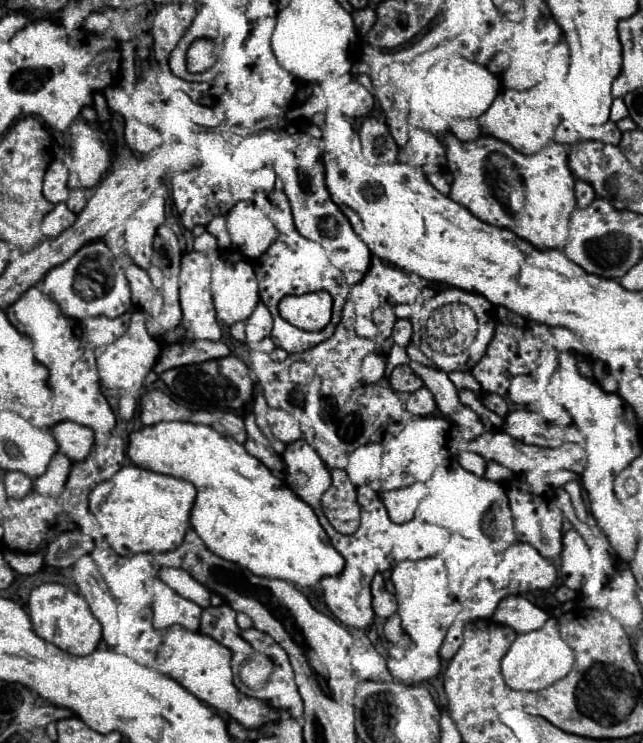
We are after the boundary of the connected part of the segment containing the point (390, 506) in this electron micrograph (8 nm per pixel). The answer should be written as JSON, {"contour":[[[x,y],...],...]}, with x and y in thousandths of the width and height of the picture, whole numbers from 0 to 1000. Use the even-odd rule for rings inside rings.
{"contour":[[[639,651],[633,657],[596,662],[596,678],[608,694],[611,703],[627,705],[642,697],[649,678],[661,668],[661,654],[658,651]]]}

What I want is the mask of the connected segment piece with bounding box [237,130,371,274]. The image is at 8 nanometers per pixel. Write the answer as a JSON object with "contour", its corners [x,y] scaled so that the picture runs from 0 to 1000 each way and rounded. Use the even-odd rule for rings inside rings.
{"contour":[[[409,175],[387,186],[378,186],[369,197],[375,205],[375,221],[381,229],[403,229],[409,226],[409,215],[425,223],[431,237],[440,242],[440,256],[453,272],[459,304],[468,318],[496,326],[512,350],[527,363],[555,363],[571,366],[577,355],[577,339],[558,323],[558,318],[549,312],[540,291],[527,283],[527,277],[515,269],[512,256],[505,250],[505,223],[502,223],[502,199],[499,186],[465,175],[465,178],[446,178],[446,175]]]}

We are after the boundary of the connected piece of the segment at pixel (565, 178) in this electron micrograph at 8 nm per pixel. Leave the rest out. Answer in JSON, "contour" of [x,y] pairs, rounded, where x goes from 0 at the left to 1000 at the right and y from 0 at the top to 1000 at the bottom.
{"contour":[[[698,175],[680,178],[692,194],[695,223],[705,234],[701,269],[723,277],[745,296],[788,307],[832,334],[872,334],[882,320],[885,291],[894,275],[894,237],[882,226],[882,199],[851,191],[832,207],[810,207],[795,194],[767,183],[748,183],[736,191],[717,191]]]}

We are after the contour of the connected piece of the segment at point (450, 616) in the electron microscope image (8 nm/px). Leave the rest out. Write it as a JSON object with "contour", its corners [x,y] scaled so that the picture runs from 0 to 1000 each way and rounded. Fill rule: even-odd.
{"contour":[[[686,746],[658,751],[658,754],[627,754],[621,756],[611,770],[608,781],[614,786],[614,802],[621,810],[617,826],[624,829],[624,840],[630,851],[636,851],[642,869],[621,872],[611,869],[605,875],[602,896],[611,907],[611,913],[636,921],[649,921],[658,915],[670,915],[686,904],[686,888],[683,888],[683,872],[689,867],[692,851],[708,834],[717,816],[708,810],[708,805],[698,797],[695,789],[695,764],[686,751]]]}

